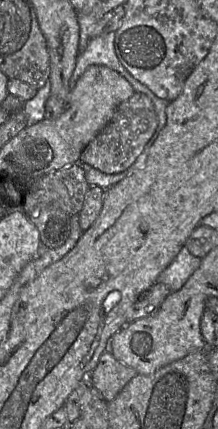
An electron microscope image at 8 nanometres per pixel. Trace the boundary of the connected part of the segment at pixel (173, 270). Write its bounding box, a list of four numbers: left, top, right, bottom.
[157,246,201,292]

